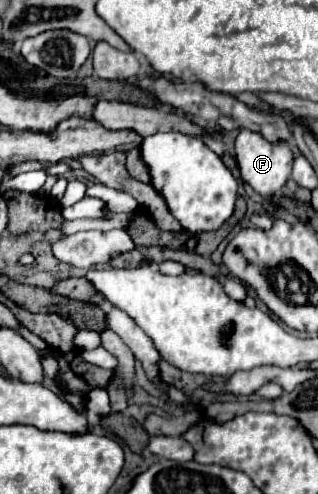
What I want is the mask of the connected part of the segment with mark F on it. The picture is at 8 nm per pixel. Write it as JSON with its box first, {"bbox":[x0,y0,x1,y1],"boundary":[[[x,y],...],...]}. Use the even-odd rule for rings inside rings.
{"bbox":[236,130,294,198],"boundary":[[[240,130],[238,138],[236,138],[236,164],[240,170],[242,180],[260,196],[270,198],[274,196],[288,180],[290,172],[292,172],[292,162],[294,162],[294,154],[288,142],[268,142],[266,138],[262,138],[256,132],[250,130]]]}

